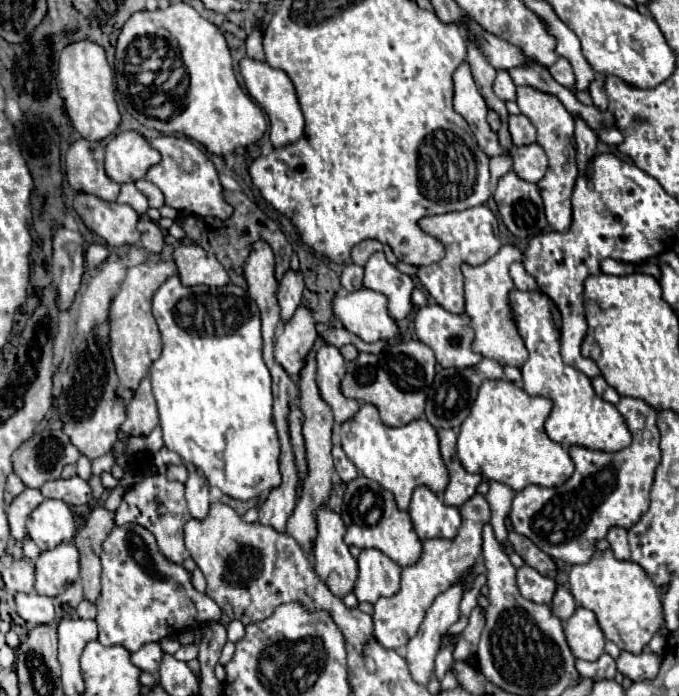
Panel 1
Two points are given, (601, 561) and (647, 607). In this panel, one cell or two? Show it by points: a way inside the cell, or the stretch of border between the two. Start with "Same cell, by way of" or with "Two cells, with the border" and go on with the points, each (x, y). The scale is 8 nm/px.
Same cell, by way of (611, 581), (638, 595)

